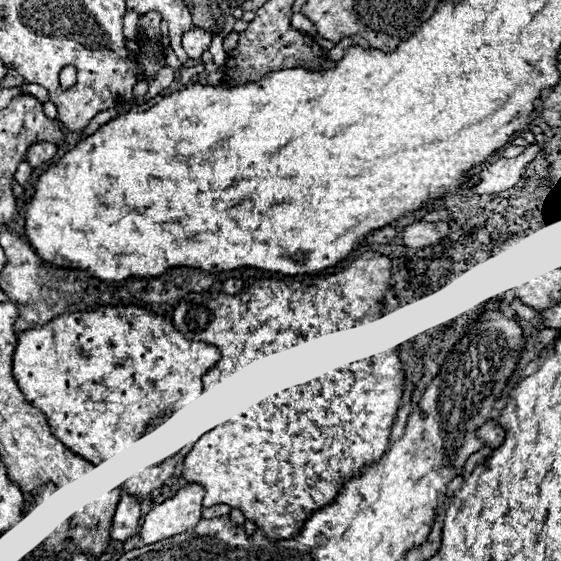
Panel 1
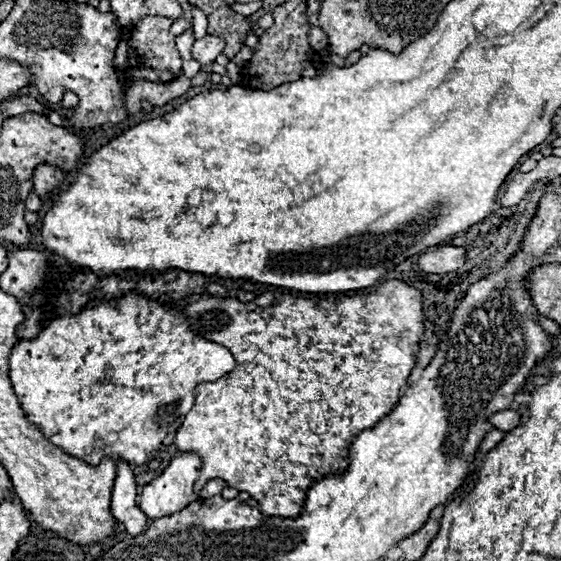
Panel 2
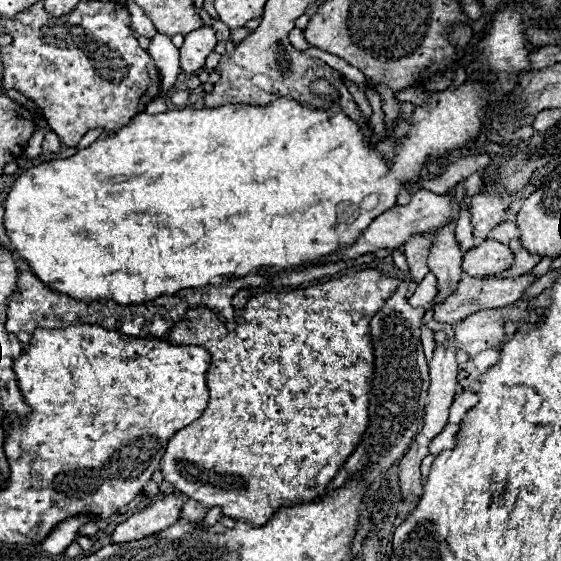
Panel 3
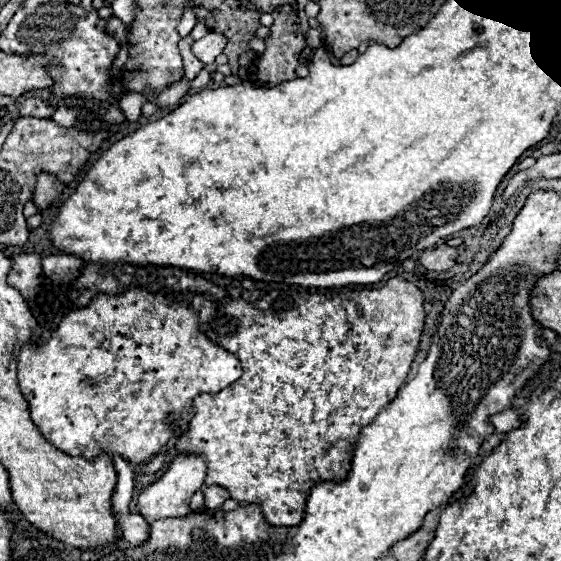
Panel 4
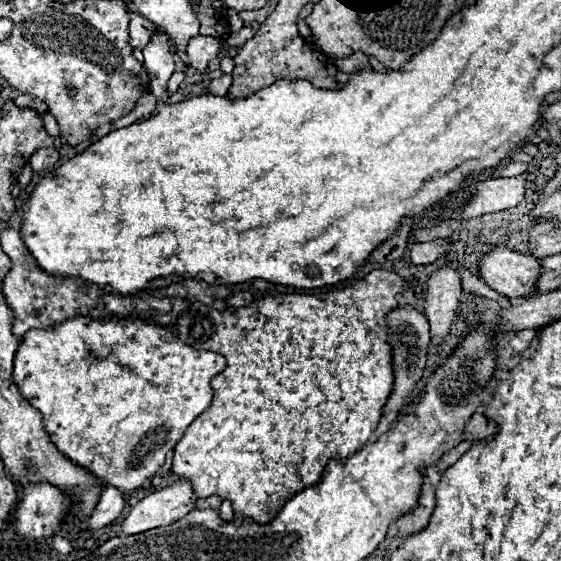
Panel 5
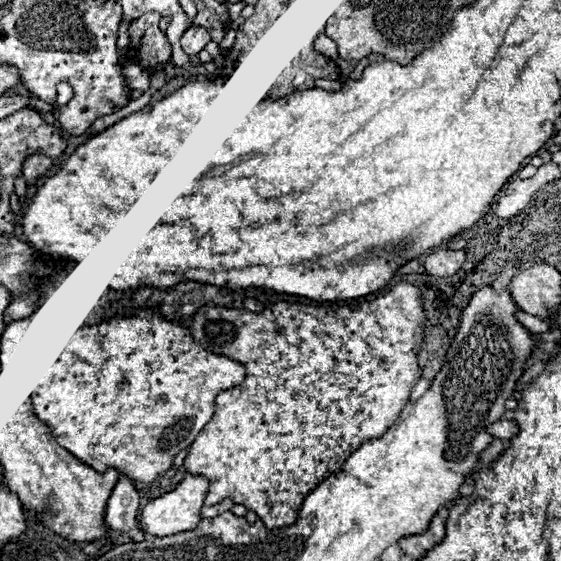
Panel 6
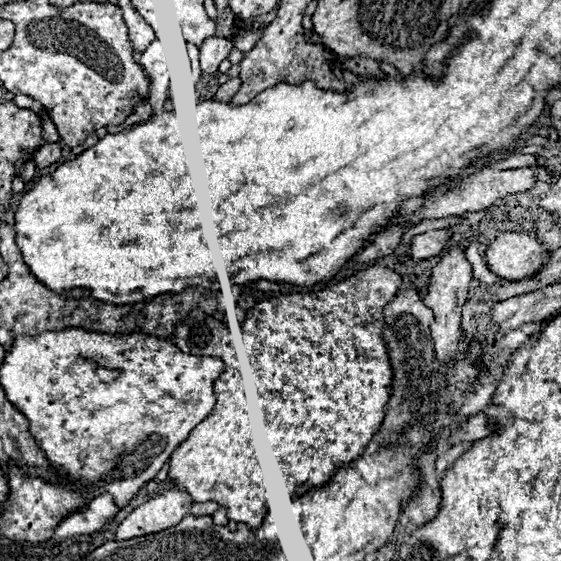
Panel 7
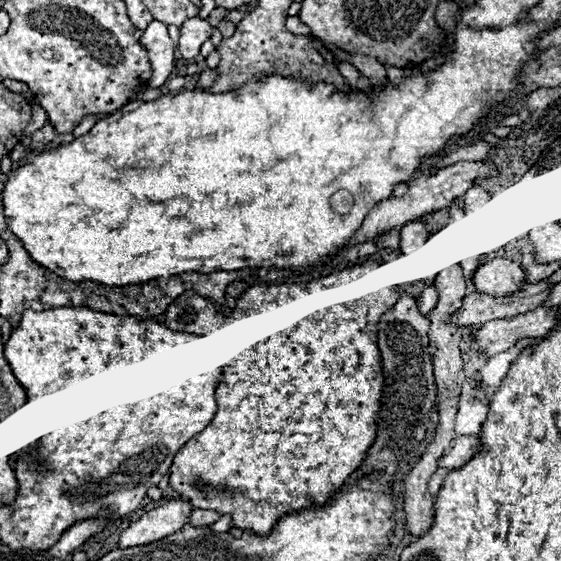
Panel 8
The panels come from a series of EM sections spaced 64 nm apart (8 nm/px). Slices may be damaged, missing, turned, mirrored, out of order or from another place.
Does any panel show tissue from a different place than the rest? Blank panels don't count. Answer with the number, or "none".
none

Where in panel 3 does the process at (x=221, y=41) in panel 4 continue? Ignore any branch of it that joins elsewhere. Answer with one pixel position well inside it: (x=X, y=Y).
(x=200, y=44)

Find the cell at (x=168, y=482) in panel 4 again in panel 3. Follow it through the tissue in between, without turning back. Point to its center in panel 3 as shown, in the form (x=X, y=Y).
(x=163, y=514)

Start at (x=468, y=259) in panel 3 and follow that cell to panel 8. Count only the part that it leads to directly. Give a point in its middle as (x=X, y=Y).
(x=499, y=278)

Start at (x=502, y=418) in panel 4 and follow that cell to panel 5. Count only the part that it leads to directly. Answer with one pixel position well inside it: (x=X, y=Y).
(x=479, y=427)

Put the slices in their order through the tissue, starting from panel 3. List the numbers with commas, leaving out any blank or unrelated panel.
3, 8, 7, 5, 1, 6, 2, 4

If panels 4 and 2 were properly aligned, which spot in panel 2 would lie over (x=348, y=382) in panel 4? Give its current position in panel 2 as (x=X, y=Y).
(x=345, y=383)

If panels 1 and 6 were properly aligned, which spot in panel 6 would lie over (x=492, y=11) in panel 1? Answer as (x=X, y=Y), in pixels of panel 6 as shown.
(x=515, y=21)

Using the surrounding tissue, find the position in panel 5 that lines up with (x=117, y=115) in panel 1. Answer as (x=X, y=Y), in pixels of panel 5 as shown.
(x=120, y=126)

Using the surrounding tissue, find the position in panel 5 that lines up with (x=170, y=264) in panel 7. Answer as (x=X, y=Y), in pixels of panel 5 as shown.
(x=173, y=260)

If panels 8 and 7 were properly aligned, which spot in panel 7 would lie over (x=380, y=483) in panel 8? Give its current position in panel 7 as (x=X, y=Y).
(x=382, y=467)

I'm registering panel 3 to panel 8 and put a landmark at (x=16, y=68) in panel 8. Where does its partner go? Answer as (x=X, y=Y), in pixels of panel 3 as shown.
(x=22, y=81)

